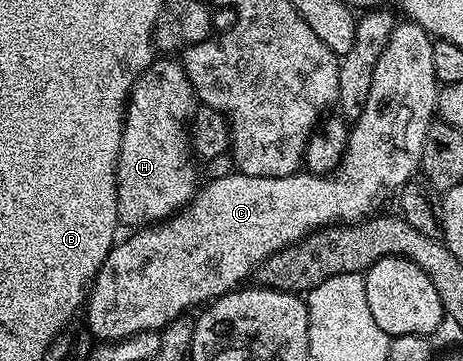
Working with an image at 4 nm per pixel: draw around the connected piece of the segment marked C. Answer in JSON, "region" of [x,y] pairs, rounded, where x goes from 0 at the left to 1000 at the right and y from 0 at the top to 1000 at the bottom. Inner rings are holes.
{"region":[[[877,53],[870,61],[870,69],[868,61],[853,66],[829,141],[821,141],[821,163],[812,163],[812,197],[803,205],[803,252],[795,252],[795,285],[786,296],[778,330],[762,338],[747,382],[747,418],[739,429],[739,452],[717,479],[717,490],[724,490],[721,535],[704,535],[702,518],[687,504],[693,501],[689,482],[674,476],[659,479],[646,474],[631,485],[613,485],[611,490],[555,490],[553,485],[527,485],[508,474],[482,490],[454,496],[447,512],[443,504],[430,521],[428,532],[419,540],[419,554],[393,587],[376,593],[374,601],[361,601],[356,612],[317,623],[283,643],[289,648],[274,668],[257,665],[246,687],[238,693],[238,704],[225,717],[216,751],[203,765],[203,776],[190,803],[190,831],[181,845],[181,870],[186,867],[181,900],[192,914],[199,936],[220,950],[235,950],[242,945],[263,945],[270,934],[292,934],[296,922],[309,922],[311,917],[348,917],[356,911],[380,881],[395,875],[404,864],[402,853],[408,845],[436,850],[456,834],[471,831],[488,812],[503,812],[508,801],[529,781],[523,776],[538,756],[542,765],[555,748],[557,734],[570,729],[570,717],[596,706],[596,695],[605,695],[613,684],[639,676],[652,659],[663,657],[667,645],[676,645],[678,637],[702,634],[706,623],[771,618],[790,609],[793,601],[810,598],[823,582],[816,576],[832,562],[834,543],[842,532],[849,537],[853,529],[866,526],[868,515],[905,476],[911,452],[911,421],[916,418],[916,374],[924,374],[929,338],[940,332],[942,324],[950,238],[942,219],[942,194],[933,186],[933,130],[937,127],[937,114],[929,94],[905,75],[896,58]]]}

